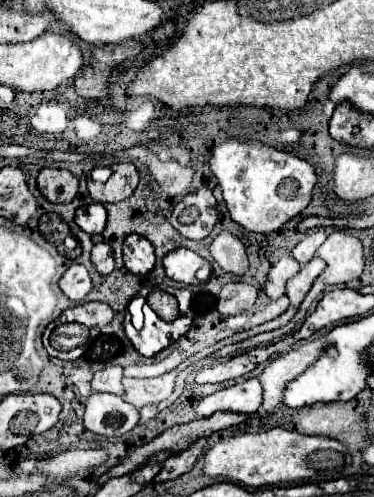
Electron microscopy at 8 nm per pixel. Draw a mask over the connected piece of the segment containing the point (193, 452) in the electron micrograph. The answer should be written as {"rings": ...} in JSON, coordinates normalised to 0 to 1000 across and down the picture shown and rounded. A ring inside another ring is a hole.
{"rings":[[[529,883],[519,895],[508,895],[497,907],[481,907],[481,911],[460,911],[439,932],[433,932],[433,948],[417,956],[417,968],[449,968],[449,964],[471,964],[492,952],[503,952],[524,924],[545,911],[556,895],[556,883]]]}

